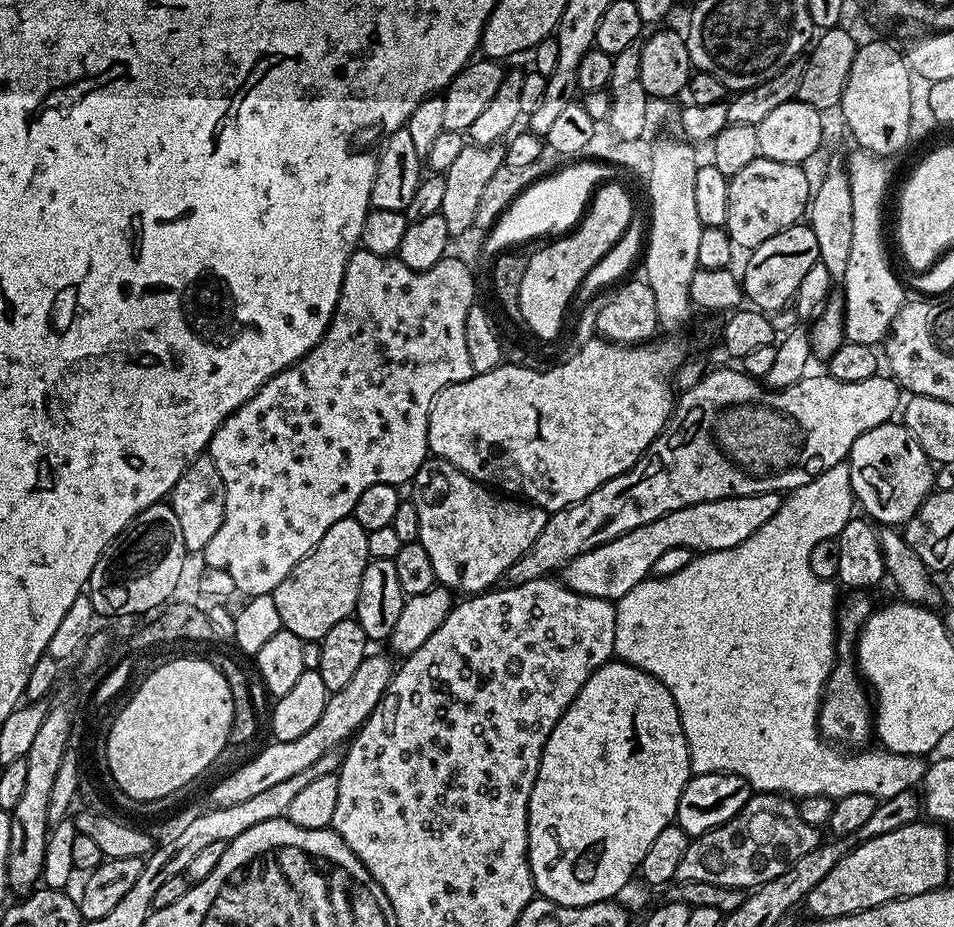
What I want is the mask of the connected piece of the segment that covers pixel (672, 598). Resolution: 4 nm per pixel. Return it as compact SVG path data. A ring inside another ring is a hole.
M847 463L830 466L830 470L822 470L810 482L793 488L783 497L780 509L759 528L746 542L738 546L730 546L730 550L714 550L693 555L691 562L682 566L669 576L652 576L642 581L634 590L630 590L620 600L615 601L616 625L614 626L614 653L626 664L633 664L643 672L650 673L654 679L661 680L670 690L674 698L674 706L678 706L678 714L682 722L684 737L688 743L688 763L693 773L729 772L738 774L748 780L748 784L756 792L779 792L789 798L822 794L833 798L850 794L870 794L877 801L894 798L894 794L913 791L924 779L926 760L914 754L898 754L887 750L880 752L864 752L868 750L852 750L843 752L843 747L829 742L820 730L820 701L824 699L824 689L828 687L828 676L836 667L838 659L838 599L837 585L830 580L818 578L814 570L810 570L810 550L818 546L818 542L839 536L848 520L853 519L854 497L850 486L850 470Z

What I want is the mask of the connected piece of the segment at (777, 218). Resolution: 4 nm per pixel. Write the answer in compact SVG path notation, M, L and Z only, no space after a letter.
M757 156L754 162L738 170L729 179L730 206L726 206L728 237L737 249L751 250L762 246L766 238L774 238L782 230L801 223L810 208L813 185L808 185L805 169L798 164L774 162L765 156Z

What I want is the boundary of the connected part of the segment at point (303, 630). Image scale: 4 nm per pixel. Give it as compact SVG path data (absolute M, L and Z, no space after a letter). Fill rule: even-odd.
M352 516L334 522L334 526L322 534L310 554L306 554L270 593L274 606L278 606L281 628L290 630L290 634L298 634L305 642L319 642L333 626L355 613L362 574L370 559L368 534Z

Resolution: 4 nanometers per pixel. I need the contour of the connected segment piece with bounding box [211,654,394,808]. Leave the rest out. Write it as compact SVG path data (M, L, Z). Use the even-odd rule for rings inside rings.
M375 654L365 656L362 666L354 670L354 678L350 678L350 682L342 686L342 690L329 695L326 710L322 710L322 718L314 722L311 730L306 730L302 738L294 738L294 742L273 739L272 744L266 745L253 760L238 765L229 776L222 777L213 786L211 803L221 808L222 806L234 806L238 802L247 802L251 797L267 790L269 786L274 786L277 782L284 781L285 778L291 778L293 774L302 774L302 770L314 766L314 762L318 762L322 754L337 751L341 747L340 743L343 745L360 731L360 727L368 721L370 714L384 696L384 691L388 688L388 681L391 680L394 671L393 657L388 656L375 656Z

